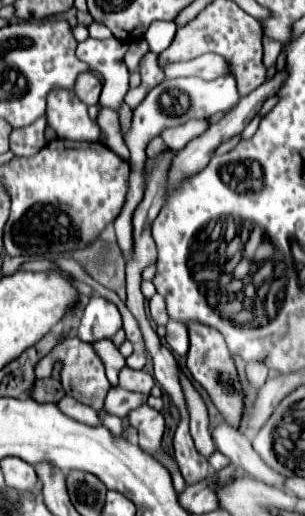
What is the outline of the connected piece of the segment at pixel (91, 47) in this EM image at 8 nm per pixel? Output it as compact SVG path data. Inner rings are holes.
M86 39L78 45L76 55L80 61L88 63L92 71L104 77L104 85L100 94L100 105L120 111L124 97L130 89L130 71L124 65L124 53L128 51L128 43L110 39Z

